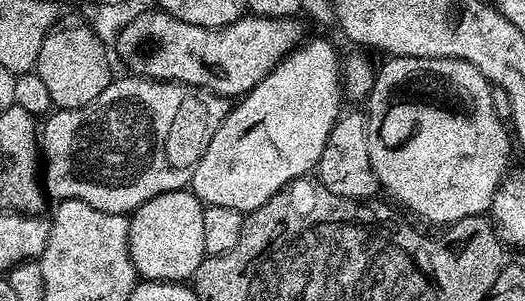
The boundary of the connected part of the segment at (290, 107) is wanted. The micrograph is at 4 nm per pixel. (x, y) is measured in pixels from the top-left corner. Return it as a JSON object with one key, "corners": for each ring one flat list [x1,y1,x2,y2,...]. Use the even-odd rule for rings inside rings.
{"corners":[[308,40,281,60,263,82,240,97,230,107,219,130,215,130,211,146,205,148,195,166,191,185,191,191,201,199,202,205,231,206,231,210,248,214,291,181,308,177,316,169,323,146,327,146,327,138,343,112,343,60,337,57,337,48,331,41]]}

